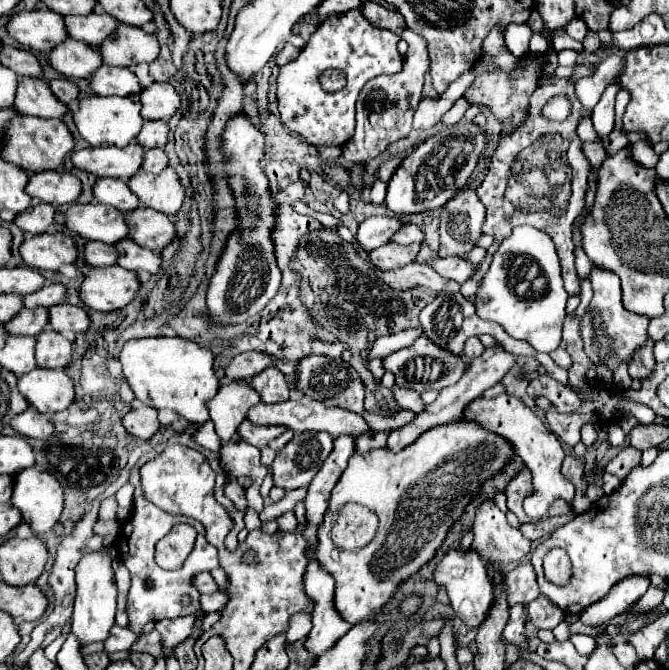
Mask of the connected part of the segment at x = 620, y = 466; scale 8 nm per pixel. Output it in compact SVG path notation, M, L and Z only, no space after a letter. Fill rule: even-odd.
M624 447L608 465L606 471L614 473L620 481L626 479L626 475L640 463L640 451L636 451L634 447Z

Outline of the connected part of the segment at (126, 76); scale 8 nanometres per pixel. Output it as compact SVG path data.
M102 65L100 69L96 69L90 77L90 87L96 95L120 95L120 97L128 97L128 95L138 95L142 91L142 85L138 83L136 75L130 73L130 69L122 69L122 67L112 67L112 65Z

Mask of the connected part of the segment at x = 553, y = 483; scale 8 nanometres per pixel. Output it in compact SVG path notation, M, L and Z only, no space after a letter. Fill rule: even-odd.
M500 393L492 399L478 397L478 399L470 401L464 409L464 415L468 415L472 421L484 425L488 431L504 437L512 445L514 453L526 463L526 467L530 467L530 471L532 471L532 495L528 495L524 499L524 511L528 513L528 517L534 521L544 518L547 515L548 507L556 499L564 499L572 505L576 489L560 473L560 467L564 461L562 445L560 445L558 437L536 417L536 413L532 409L528 409L520 399L516 399L508 393Z

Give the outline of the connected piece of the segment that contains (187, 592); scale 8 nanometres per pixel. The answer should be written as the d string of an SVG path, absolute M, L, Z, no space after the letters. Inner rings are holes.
M155 449L151 450L151 452L141 456L136 465L134 465L134 469L132 469L130 481L136 487L136 493L134 493L134 511L132 511L130 519L126 519L122 523L120 533L118 533L118 539L116 539L118 555L120 555L122 563L128 567L130 575L132 575L132 587L130 587L130 595L128 595L126 613L128 613L128 619L130 619L128 629L130 631L136 631L136 635L140 635L142 633L142 627L146 623L150 623L150 621L162 621L162 619L174 619L174 617L198 613L200 611L200 605L198 605L200 593L194 589L192 577L198 571L212 571L214 567L218 567L218 551L214 549L214 545L210 545L206 541L206 537L204 537L206 531L204 531L204 527L198 521L192 521L192 519L186 519L186 517L168 515L168 513L164 513L160 507L156 507L154 503L150 503L144 497L144 491L142 491L140 481L138 481L138 467L142 467L144 463L154 459L157 455L158 452ZM180 521L188 521L198 531L198 539L196 539L194 551L188 555L188 561L184 563L184 567L180 571L160 569L156 565L156 561L154 561L156 543L164 535L168 535L170 529L176 523L180 523ZM182 597L190 597L190 605L182 605Z

